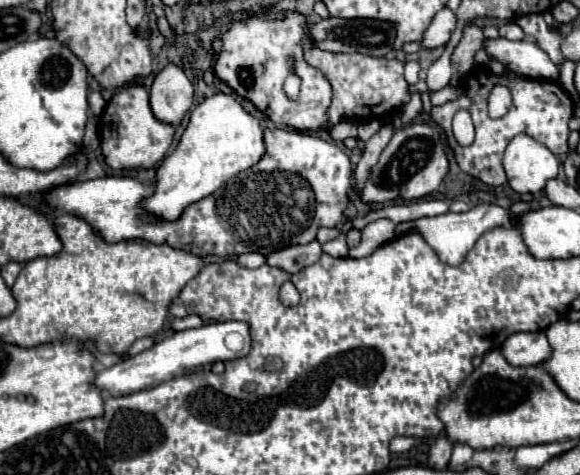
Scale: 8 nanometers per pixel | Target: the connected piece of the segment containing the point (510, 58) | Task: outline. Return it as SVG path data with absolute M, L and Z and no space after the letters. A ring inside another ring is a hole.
M487 39L485 49L491 57L499 59L505 67L519 73L521 77L531 79L549 79L557 81L559 67L547 57L535 41L509 41L509 39Z

